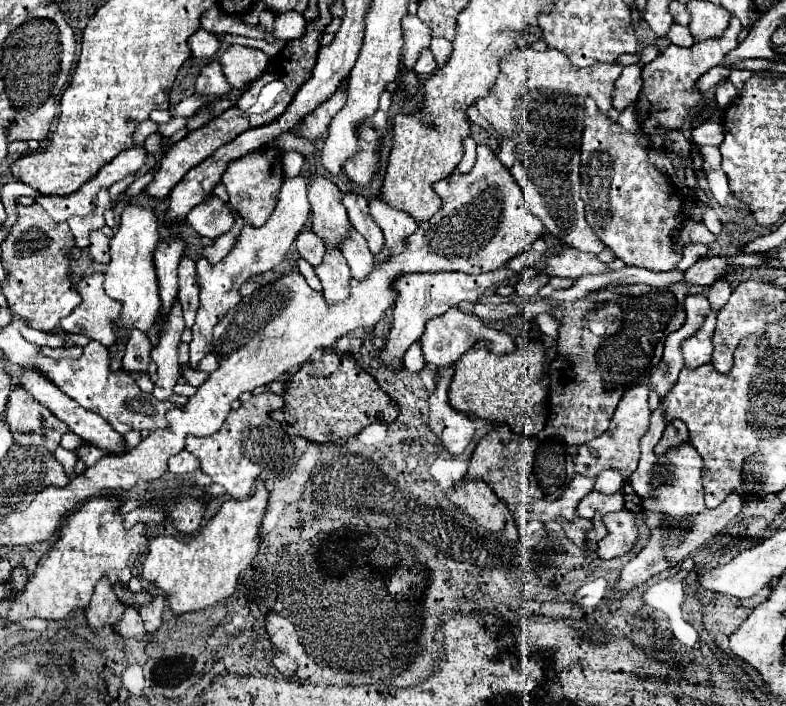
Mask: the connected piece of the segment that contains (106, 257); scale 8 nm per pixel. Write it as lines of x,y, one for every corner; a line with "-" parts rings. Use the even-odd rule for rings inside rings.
94,230
90,232
90,258
98,264
108,264
110,262
110,246
108,246
108,238
102,234
102,230

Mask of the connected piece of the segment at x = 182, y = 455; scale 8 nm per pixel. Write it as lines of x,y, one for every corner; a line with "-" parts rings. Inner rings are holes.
182,450
168,460
168,472
172,474
190,474
196,470
198,470
198,460
188,450

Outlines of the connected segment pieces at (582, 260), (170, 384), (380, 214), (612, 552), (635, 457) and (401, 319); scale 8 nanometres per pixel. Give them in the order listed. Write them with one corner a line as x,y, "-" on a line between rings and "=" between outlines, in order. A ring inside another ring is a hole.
564,248
558,254
550,256
544,266
544,274
560,276
560,278
580,278
584,274
598,274
608,272
610,268
602,264
594,254
580,252
576,248
=
176,302
172,308
172,320
168,320
168,328
164,328
164,336
160,336
160,344
152,350
152,360
158,364
158,380
154,386
154,396
158,400
168,400
174,392
180,378
180,362
178,362
178,344
184,332
184,318
182,308
=
380,198
370,202
370,214
374,222
382,228
386,238
386,248
390,250
390,254
394,256
404,252
406,238
416,232
418,224
406,212
388,208
388,204
384,204
=
626,510
612,512
604,516
604,524
608,528
608,536
600,542
600,558
618,558
628,552
632,552
638,544
638,526
636,526
636,516
632,516
=
632,386
628,388
620,402
618,408
614,412
614,418
610,422
610,428
580,446
580,454
578,458
574,458
574,468
576,474
580,476
598,476
602,470
618,470
624,478
630,478
632,472
638,468
640,462
640,438
648,432
648,424
650,424
650,408
648,408
648,386
=
498,268
492,272
480,274
464,274
464,272
418,272
418,274
402,274
394,280
394,308
392,308
392,328
384,338
384,346
380,350
380,360
390,372
398,372
404,366
404,352
420,340
424,332
424,324
438,314
444,314
448,308
458,306
462,302
476,302
486,288
492,284
504,282
508,278
518,276
512,270

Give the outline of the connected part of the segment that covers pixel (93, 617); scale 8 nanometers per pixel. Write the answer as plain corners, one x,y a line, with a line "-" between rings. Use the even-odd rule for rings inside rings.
100,580
100,584
96,584
96,592
92,596
90,608
86,610
86,618
88,618
92,632
98,632
102,626
112,626
116,630
122,618
120,616
122,612
124,608
116,600
116,594
112,586
108,584
108,580

